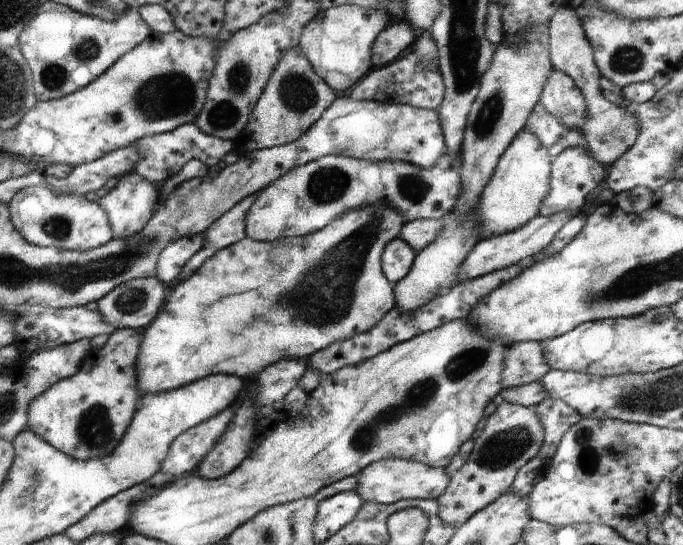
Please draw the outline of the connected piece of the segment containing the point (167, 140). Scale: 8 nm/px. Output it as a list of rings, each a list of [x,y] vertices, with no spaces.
[[[195,122],[183,124],[176,127],[174,131],[144,136],[143,139],[136,140],[132,146],[140,148],[140,158],[135,164],[134,171],[152,183],[163,184],[171,175],[178,174],[182,170],[182,166],[192,158],[200,160],[209,167],[218,166],[222,157],[232,150],[232,145],[233,141],[231,140],[220,140],[215,136],[204,134]]]

